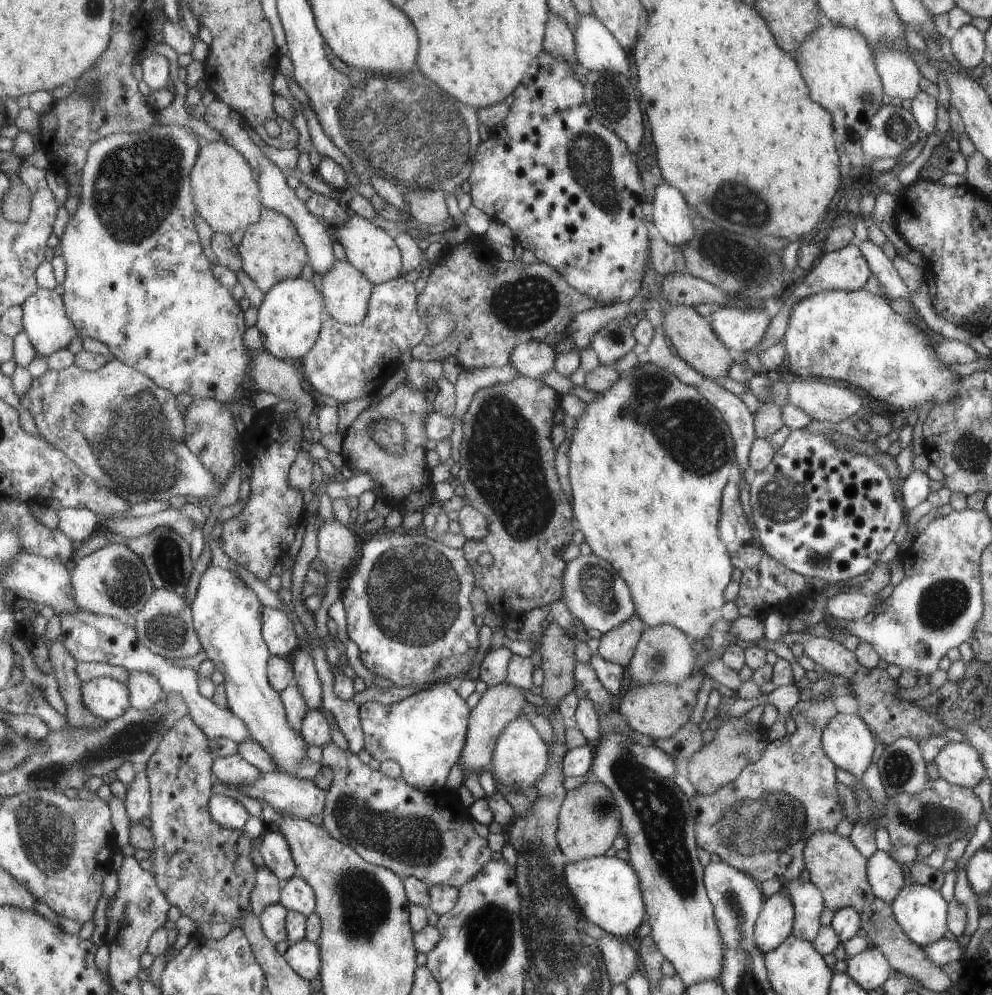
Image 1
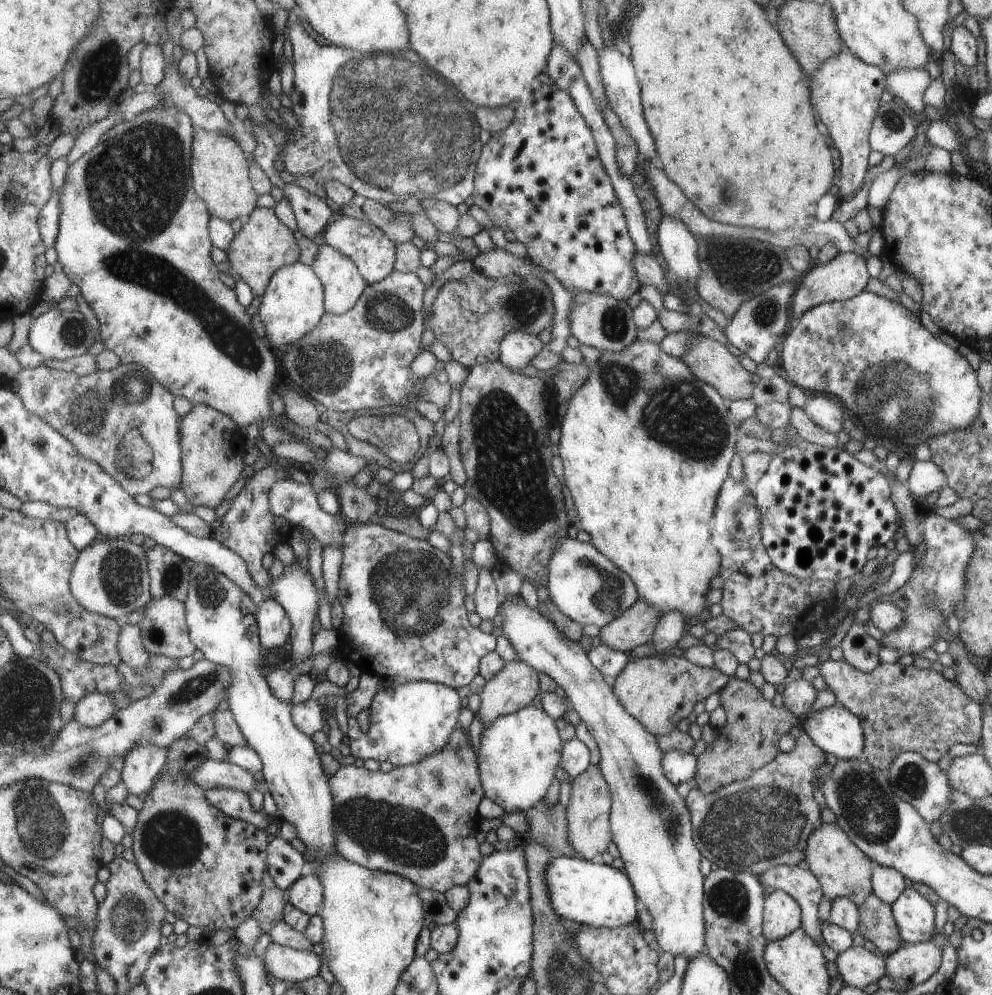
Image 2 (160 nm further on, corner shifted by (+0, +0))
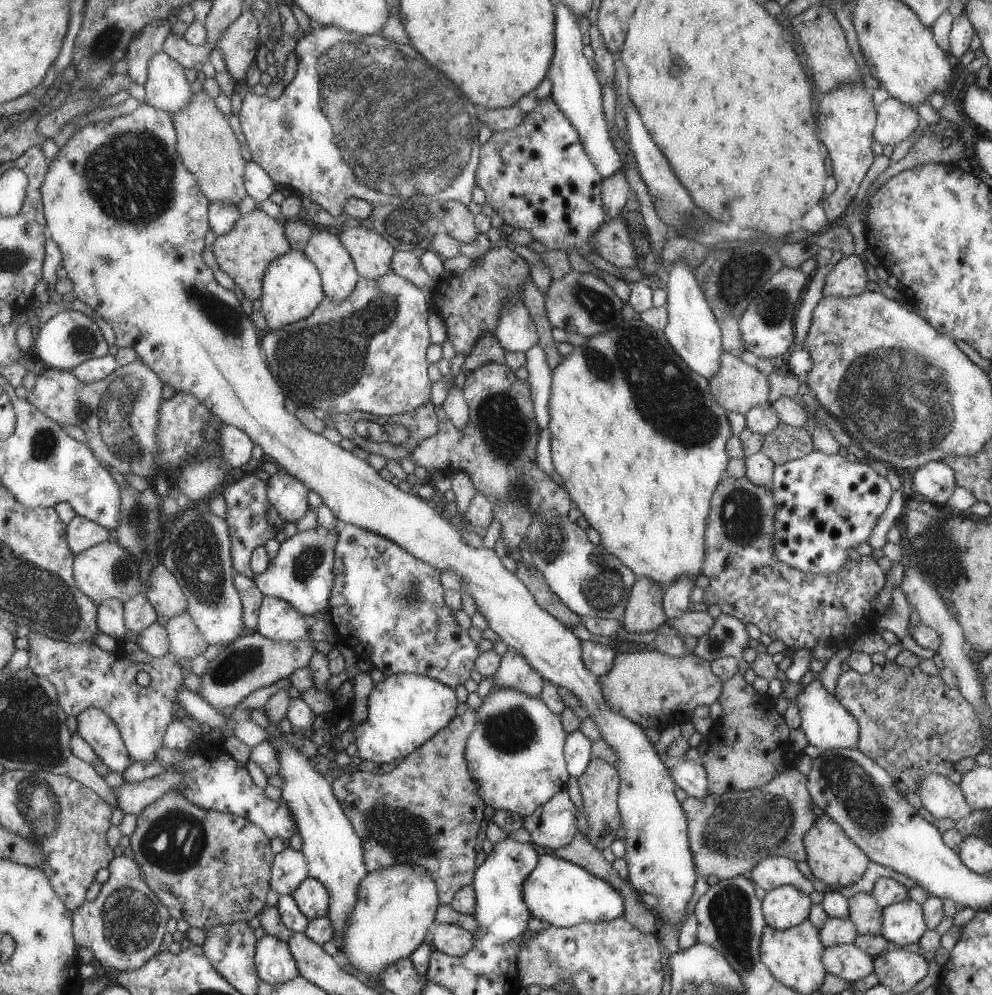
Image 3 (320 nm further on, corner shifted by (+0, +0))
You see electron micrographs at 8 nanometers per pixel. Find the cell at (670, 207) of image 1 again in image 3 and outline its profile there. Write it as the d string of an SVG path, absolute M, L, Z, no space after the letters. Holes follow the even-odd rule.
M675 262L667 270L668 276L664 278L663 290L666 294L665 305L668 321L662 331L671 348L674 348L675 352L683 357L686 364L710 382L710 378L716 374L722 353L722 336L717 321L693 276L693 268L683 262Z

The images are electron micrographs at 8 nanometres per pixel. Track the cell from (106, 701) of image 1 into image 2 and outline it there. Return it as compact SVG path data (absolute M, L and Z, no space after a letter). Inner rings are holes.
M93 692L76 703L75 717L80 724L95 728L95 726L101 726L103 722L107 722L111 716L116 714L117 710L117 706L109 694Z

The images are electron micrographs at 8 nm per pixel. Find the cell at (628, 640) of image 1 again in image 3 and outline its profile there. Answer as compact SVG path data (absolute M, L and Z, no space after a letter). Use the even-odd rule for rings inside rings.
M636 577L630 588L626 610L620 620L627 632L655 631L666 622L662 608L663 589L650 578Z

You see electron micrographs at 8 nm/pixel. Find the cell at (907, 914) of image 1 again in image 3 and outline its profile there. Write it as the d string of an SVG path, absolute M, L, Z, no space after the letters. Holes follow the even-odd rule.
M908 897L881 910L880 934L894 947L917 943L926 930L922 906Z

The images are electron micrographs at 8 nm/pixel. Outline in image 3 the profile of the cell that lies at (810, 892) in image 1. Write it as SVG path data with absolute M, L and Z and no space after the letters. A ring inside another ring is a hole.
M766 856L743 876L755 883L762 893L781 885L791 885L809 895L813 891L811 881L803 877L795 864L795 861L787 857Z

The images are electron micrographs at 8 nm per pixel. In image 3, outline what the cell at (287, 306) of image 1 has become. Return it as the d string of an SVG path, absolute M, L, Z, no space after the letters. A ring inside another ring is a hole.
M292 248L266 268L261 311L270 330L277 330L310 317L325 298L322 272L319 272L317 265L302 250Z

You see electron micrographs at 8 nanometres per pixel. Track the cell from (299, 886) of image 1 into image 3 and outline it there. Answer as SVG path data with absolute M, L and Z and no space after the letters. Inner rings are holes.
M307 877L292 894L310 920L327 917L330 911L330 892L319 879Z

